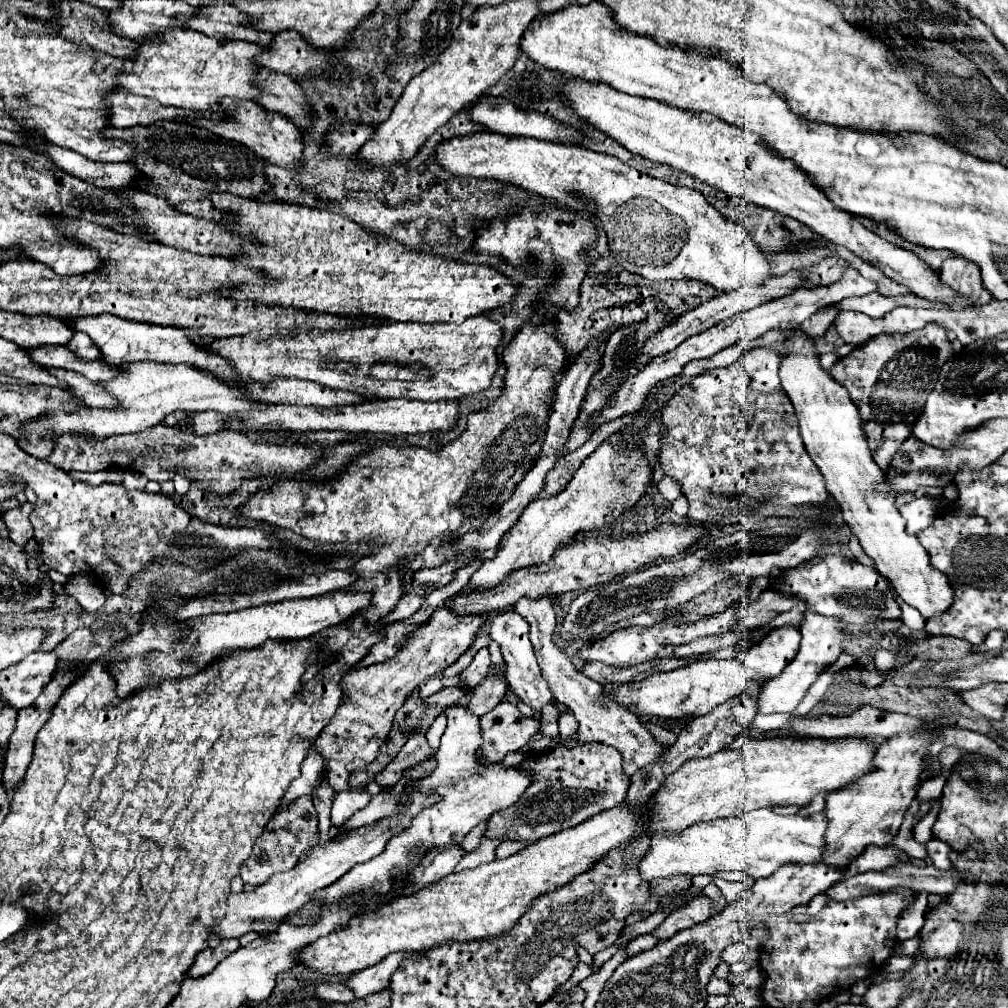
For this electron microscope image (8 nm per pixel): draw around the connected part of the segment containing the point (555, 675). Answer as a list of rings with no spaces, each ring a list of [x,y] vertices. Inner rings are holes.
[[[545,596],[545,600],[519,600],[519,604],[515,606],[515,612],[519,612],[531,626],[531,642],[535,646],[535,656],[537,656],[541,674],[549,684],[549,690],[569,710],[575,710],[575,718],[579,722],[577,738],[583,744],[587,744],[587,742],[605,742],[605,744],[617,748],[623,756],[623,770],[629,776],[633,776],[639,768],[657,762],[667,752],[667,748],[661,746],[653,738],[653,734],[639,722],[639,718],[635,714],[631,714],[629,710],[613,704],[613,700],[609,700],[603,694],[603,686],[599,686],[595,680],[583,676],[573,666],[569,656],[563,654],[563,650],[553,642],[553,632],[555,632],[557,622],[555,622],[555,612],[553,612],[553,606],[551,606],[551,598]]]

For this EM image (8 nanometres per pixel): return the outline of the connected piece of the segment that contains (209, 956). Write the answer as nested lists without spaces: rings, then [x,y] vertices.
[[[207,948],[207,950],[203,950],[203,952],[197,954],[195,964],[189,968],[187,976],[193,976],[193,978],[205,976],[205,974],[209,974],[225,958],[227,958],[227,952],[221,952],[217,948]]]

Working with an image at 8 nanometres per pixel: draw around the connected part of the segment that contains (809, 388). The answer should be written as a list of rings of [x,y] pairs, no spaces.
[[[797,324],[779,326],[779,330],[787,332],[787,348],[779,368],[781,386],[795,406],[807,452],[821,470],[829,494],[839,504],[843,520],[851,534],[857,536],[863,552],[875,562],[875,568],[891,580],[899,598],[917,608],[925,620],[939,616],[953,604],[955,588],[943,572],[931,566],[929,552],[921,548],[917,536],[907,534],[905,520],[895,508],[893,496],[881,496],[875,490],[875,486],[885,480],[885,474],[871,456],[859,410],[851,402],[847,388],[837,384],[821,368],[813,340],[803,334]]]

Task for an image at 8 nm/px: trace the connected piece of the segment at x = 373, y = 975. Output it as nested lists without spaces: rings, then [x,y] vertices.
[[[389,954],[385,960],[377,962],[375,966],[351,974],[347,980],[343,980],[343,984],[353,990],[355,998],[365,998],[373,992],[379,992],[391,984],[391,974],[399,968],[405,956],[417,956],[417,954]]]

